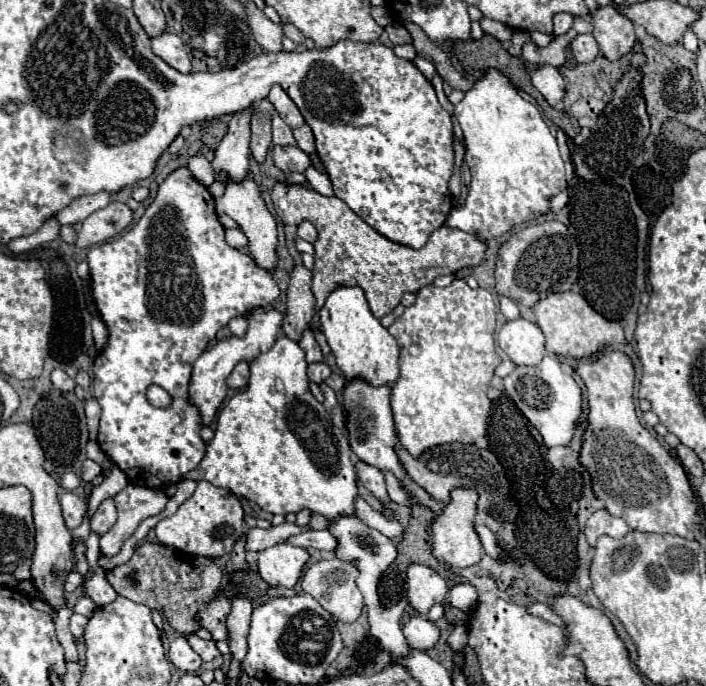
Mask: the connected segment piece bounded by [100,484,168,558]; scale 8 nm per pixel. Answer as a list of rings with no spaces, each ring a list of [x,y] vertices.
[[[128,484],[114,496],[114,502],[118,510],[118,520],[104,536],[100,536],[100,556],[106,558],[116,556],[120,552],[126,538],[134,534],[134,530],[144,518],[160,514],[168,498],[162,490]]]

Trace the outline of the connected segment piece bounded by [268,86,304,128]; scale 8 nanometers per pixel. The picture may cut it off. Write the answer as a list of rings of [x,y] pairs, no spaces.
[[[272,86],[268,100],[276,106],[276,112],[280,114],[280,118],[284,122],[288,122],[290,128],[300,128],[304,126],[304,118],[300,114],[300,110],[296,108],[296,104],[290,100],[290,96],[280,88],[280,86]]]

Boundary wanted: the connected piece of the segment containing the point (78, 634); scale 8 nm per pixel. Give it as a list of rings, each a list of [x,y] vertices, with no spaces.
[[[72,614],[72,618],[70,618],[70,632],[72,632],[72,636],[74,636],[76,640],[80,640],[80,638],[84,636],[84,626],[86,626],[86,622],[88,622],[86,616],[82,616],[82,614]]]

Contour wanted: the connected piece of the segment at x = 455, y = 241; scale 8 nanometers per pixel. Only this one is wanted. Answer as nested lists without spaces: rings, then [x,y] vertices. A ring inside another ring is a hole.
[[[278,182],[272,190],[272,202],[276,214],[284,224],[300,224],[302,220],[310,220],[318,230],[318,240],[314,242],[314,267],[312,269],[311,289],[316,296],[316,312],[322,308],[326,296],[338,286],[360,286],[366,292],[370,310],[376,318],[392,312],[404,292],[418,292],[422,286],[432,284],[436,276],[454,274],[460,268],[474,268],[486,260],[486,242],[450,228],[440,226],[434,230],[420,250],[412,250],[410,246],[400,246],[384,238],[372,226],[368,226],[354,210],[350,210],[336,196],[322,196],[312,188],[302,184],[286,186]]]

